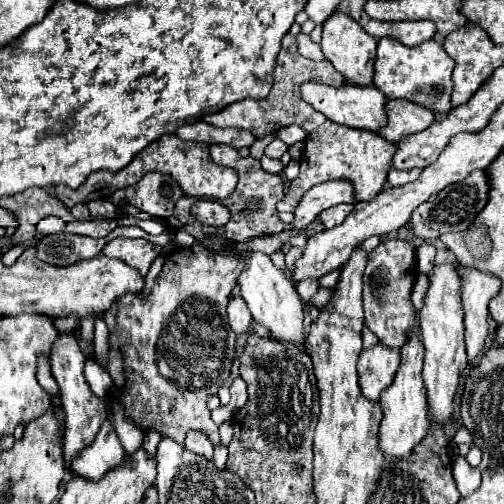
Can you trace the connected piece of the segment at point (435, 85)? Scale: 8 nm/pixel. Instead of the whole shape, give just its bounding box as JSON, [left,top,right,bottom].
[374,37,454,113]

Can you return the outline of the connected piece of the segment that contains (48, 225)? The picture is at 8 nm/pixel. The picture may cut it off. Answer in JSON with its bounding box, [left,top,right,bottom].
[34,215,66,241]

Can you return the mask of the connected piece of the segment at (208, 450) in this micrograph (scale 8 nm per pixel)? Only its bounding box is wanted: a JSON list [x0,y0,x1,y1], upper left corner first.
[184,431,214,459]

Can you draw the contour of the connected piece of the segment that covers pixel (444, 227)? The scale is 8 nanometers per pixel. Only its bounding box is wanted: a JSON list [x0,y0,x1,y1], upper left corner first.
[412,171,488,239]

